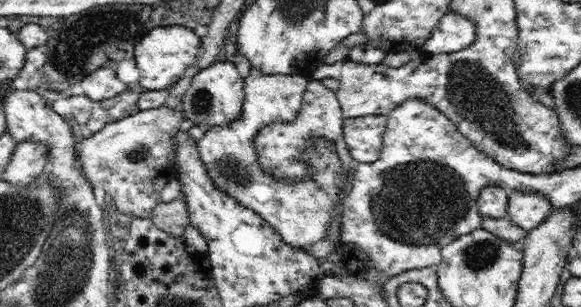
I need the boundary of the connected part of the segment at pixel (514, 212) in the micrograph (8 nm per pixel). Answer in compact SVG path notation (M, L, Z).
M514 189L508 195L507 217L528 232L538 227L553 209L545 195Z

